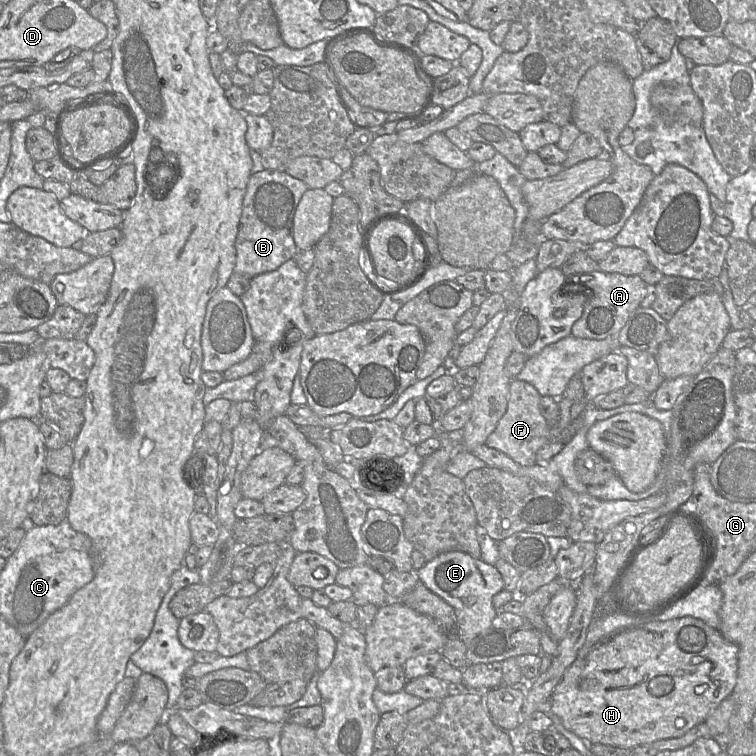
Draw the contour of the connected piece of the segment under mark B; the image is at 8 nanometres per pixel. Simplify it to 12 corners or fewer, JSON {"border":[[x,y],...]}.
{"border":[[251,174],[234,272],[253,278],[300,252],[293,217],[309,187]]}

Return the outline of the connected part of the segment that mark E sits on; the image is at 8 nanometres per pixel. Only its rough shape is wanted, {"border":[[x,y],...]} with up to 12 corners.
{"border":[[450,551],[415,574],[454,608],[465,644],[492,627],[495,566]]}

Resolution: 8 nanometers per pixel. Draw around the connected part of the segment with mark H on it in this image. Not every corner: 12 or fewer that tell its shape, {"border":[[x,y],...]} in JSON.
{"border":[[688,616],[585,638],[550,711],[633,749],[703,723],[738,646]]}

